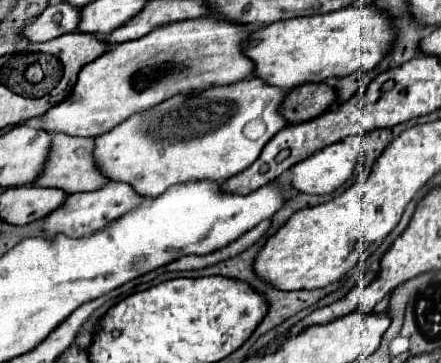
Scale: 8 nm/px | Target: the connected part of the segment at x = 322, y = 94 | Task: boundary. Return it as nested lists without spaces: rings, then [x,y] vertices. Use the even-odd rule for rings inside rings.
[[[307,83],[285,93],[281,115],[287,123],[305,123],[323,115],[335,101],[335,89],[325,83]]]

